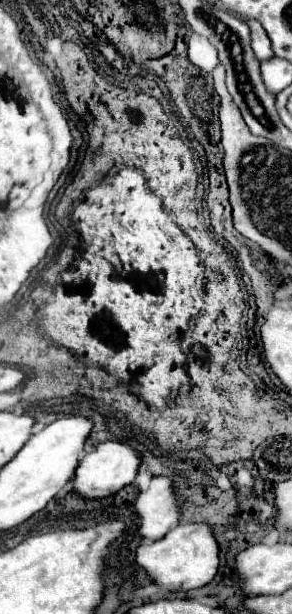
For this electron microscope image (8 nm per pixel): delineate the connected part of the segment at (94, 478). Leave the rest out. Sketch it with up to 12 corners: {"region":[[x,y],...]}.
{"region":[[99,443],[77,465],[69,491],[103,499],[135,481],[139,453]]}

